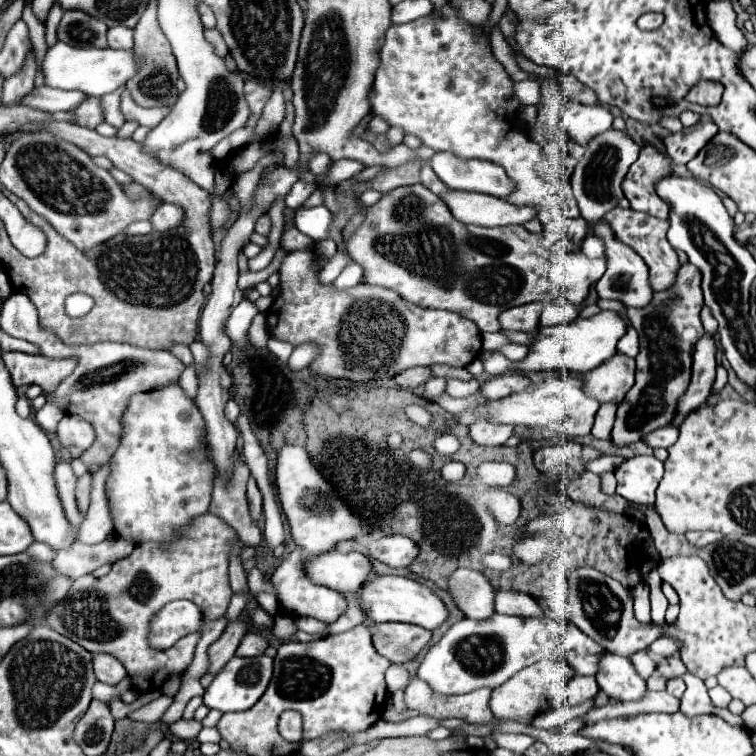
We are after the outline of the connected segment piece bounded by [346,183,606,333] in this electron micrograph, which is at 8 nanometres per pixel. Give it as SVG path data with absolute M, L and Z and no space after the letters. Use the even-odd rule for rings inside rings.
M418 183L410 187L398 187L382 195L382 199L376 205L368 207L366 221L348 239L346 249L352 255L352 259L364 267L364 283L390 287L398 291L406 301L412 301L420 307L454 311L474 321L482 333L488 333L500 331L498 315L510 307L537 301L544 307L562 297L566 299L565 286L573 283L576 275L585 276L593 284L602 277L606 271L605 258L591 259L581 250L587 229L586 221L582 217L561 216L558 216L558 227L555 217L554 221L544 224L540 233L526 231L522 225L494 229L462 225L450 215L450 209L446 209L438 195L434 195L430 189Z

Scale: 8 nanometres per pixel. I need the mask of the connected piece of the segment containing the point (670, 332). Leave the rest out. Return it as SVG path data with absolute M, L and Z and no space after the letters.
M684 263L678 271L678 291L670 295L654 295L654 303L646 311L634 311L628 307L626 317L640 335L640 353L636 355L636 383L626 393L626 399L618 405L616 421L612 427L612 441L622 447L642 439L654 429L670 425L678 413L678 401L690 385L690 363L698 335L702 335L700 309L702 299L702 275L692 263Z

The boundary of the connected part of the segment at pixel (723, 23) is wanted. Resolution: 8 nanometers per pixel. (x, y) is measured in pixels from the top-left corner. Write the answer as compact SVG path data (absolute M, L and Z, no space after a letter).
M708 1L706 17L710 27L714 27L714 33L726 47L736 53L744 53L748 49L750 43L736 25L736 11L732 7L732 1Z

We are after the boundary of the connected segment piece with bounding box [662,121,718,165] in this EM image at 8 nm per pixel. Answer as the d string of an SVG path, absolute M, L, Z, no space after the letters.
M714 121L696 123L690 129L682 129L678 133L670 133L668 137L664 137L664 153L670 155L672 163L686 165L716 133L718 125Z

